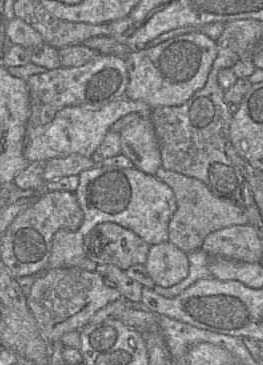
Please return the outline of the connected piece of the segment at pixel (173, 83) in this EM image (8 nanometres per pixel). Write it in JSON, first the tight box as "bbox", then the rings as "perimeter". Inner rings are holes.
{"bbox":[125,32,217,109],"perimeter":[[[197,32],[176,36],[154,47],[132,49],[125,57],[129,75],[126,96],[144,101],[153,109],[180,106],[205,86],[217,53],[217,43]]]}

